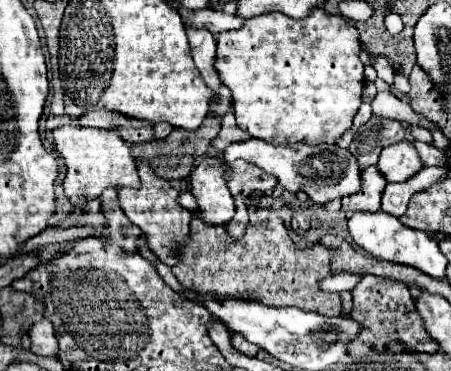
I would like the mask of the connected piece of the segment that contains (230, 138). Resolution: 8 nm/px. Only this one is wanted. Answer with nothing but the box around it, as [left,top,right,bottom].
[211,110,251,152]

